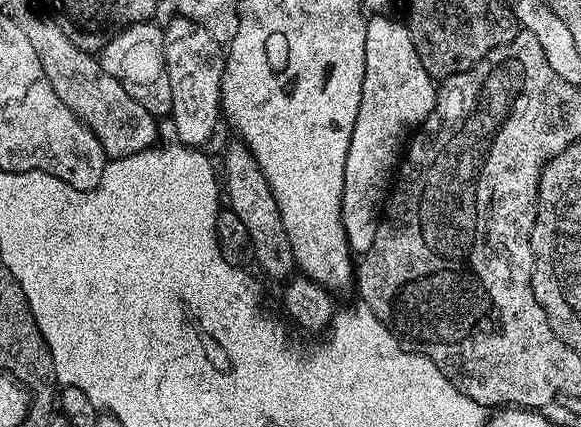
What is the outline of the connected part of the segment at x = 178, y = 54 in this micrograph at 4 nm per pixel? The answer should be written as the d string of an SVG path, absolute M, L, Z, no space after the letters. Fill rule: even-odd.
M173 16L164 31L167 80L171 80L171 121L177 129L176 141L186 148L201 148L212 136L217 118L219 122L222 117L221 81L225 71L223 46L215 40L215 36L211 36L211 32L190 18Z

